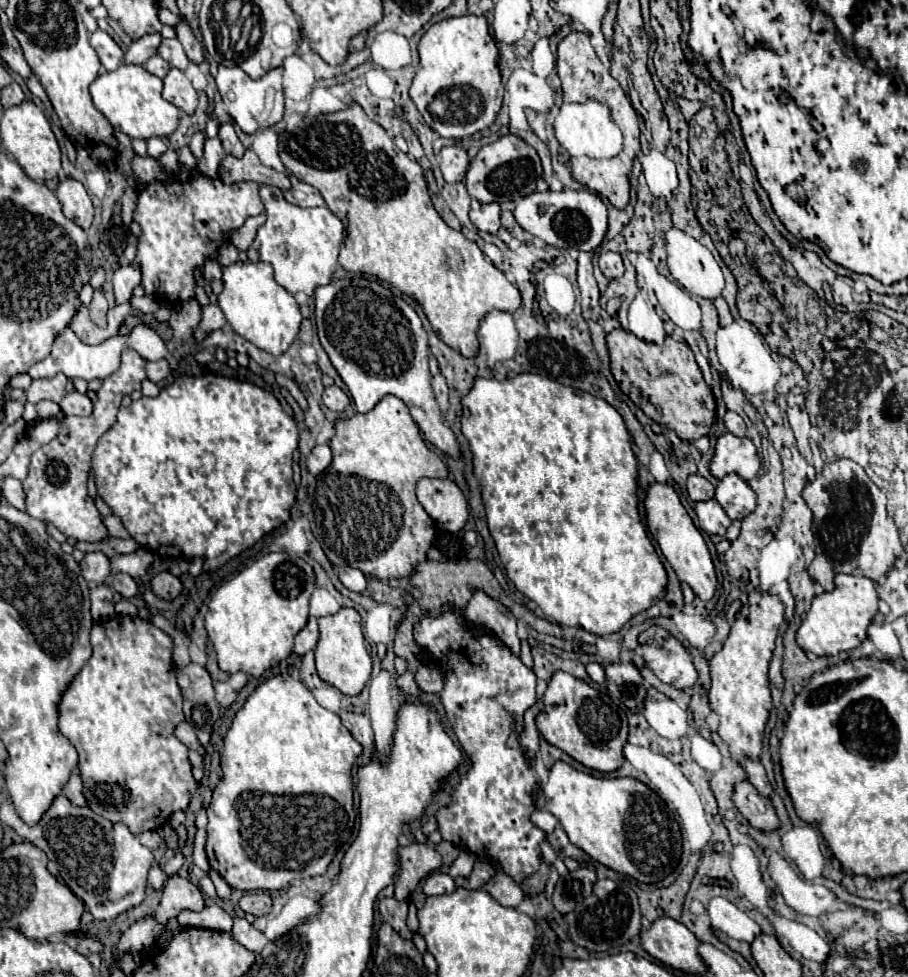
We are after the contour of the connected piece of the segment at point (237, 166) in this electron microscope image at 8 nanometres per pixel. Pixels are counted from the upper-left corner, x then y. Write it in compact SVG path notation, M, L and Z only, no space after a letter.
M246 151L244 157L236 159L232 155L226 155L220 163L218 169L218 177L224 183L238 183L238 181L256 181L260 185L274 185L278 189L288 189L290 187L290 179L284 173L278 173L266 165L260 163L260 159L256 157L254 151Z

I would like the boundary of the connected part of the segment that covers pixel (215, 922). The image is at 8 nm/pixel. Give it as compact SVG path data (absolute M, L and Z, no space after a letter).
M210 905L200 913L194 911L182 911L178 915L178 923L188 927L202 927L202 929L216 929L216 931L230 931L232 929L232 917L218 905Z

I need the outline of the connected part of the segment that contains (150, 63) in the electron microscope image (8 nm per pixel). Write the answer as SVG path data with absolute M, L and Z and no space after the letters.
M152 55L152 57L144 63L144 69L150 71L152 75L156 75L156 77L164 77L164 75L168 73L170 65L168 65L164 59L160 59L160 55Z

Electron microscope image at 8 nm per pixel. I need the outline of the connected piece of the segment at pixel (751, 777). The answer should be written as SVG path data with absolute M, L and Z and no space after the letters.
M746 757L744 763L742 763L742 767L744 767L744 771L746 771L748 781L750 781L764 797L770 797L772 787L770 787L770 781L768 781L768 777L766 777L766 771L764 771L762 763L760 763L760 761L752 761L750 757Z

